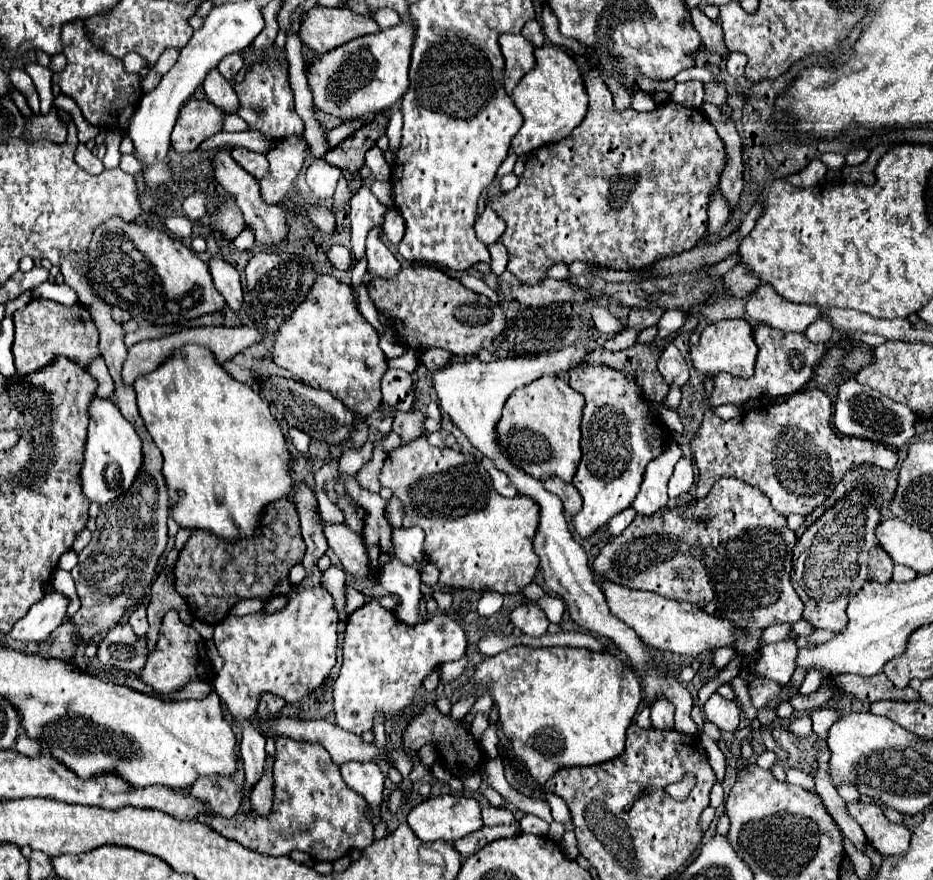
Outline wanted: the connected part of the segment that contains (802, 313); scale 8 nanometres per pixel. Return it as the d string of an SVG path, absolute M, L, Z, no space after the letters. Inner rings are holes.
M762 284L750 294L746 314L756 322L766 322L784 332L806 332L806 328L822 316L822 310L814 304L784 300L770 284Z

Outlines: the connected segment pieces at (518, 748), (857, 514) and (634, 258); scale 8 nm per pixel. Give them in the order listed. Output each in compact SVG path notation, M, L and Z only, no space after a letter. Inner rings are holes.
M512 646L498 656L486 658L472 678L492 688L494 702L500 710L500 726L510 738L514 756L522 760L536 782L546 782L552 772L570 766L592 766L608 762L624 752L626 728L642 702L640 682L632 668L608 652L592 652L588 648L550 646L528 648Z
M854 490L848 494L846 500L838 502L832 510L828 510L822 518L818 518L796 542L794 546L794 558L792 558L792 586L800 600L804 602L804 620L812 624L814 630L826 628L832 630L834 634L842 632L848 624L846 608L850 600L860 592L860 588L866 582L890 582L892 580L892 568L894 562L878 548L878 540L874 536L876 524L880 522L880 512L872 502L872 496L864 490Z
M592 68L584 74L584 84L586 84L586 90L590 96L590 108L588 108L588 114L582 120L582 124L576 126L570 136L566 136L558 142L552 142L552 144L544 144L542 148L526 154L526 164L524 164L524 174L520 176L520 184L506 194L500 194L496 198L488 198L488 206L508 224L506 232L500 238L500 242L508 248L508 254L510 254L508 270L514 276L518 276L518 280L522 280L524 284L536 284L536 282L544 280L546 270L558 262L570 264L570 262L582 260L582 262L594 262L600 266L608 266L614 270L644 268L644 266L656 262L658 258L674 256L674 254L682 254L686 250L692 250L702 240L702 236L706 234L708 200L710 200L712 190L720 182L720 172L724 170L724 164L726 164L726 152L724 152L724 142L720 140L716 128L704 118L704 112L700 108L684 108L672 100L658 104L658 108L652 112L636 112L634 108L626 108L620 112L614 108L612 92L608 90L604 78L600 76L600 72L596 68Z

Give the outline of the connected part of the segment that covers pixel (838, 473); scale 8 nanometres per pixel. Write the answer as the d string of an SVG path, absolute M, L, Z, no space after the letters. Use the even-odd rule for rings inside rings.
M812 388L812 390L800 390L788 396L782 402L774 402L768 408L762 410L748 410L742 416L734 420L720 420L712 408L704 412L704 420L700 430L690 440L690 450L694 454L694 466L698 468L698 482L694 498L702 500L710 492L712 484L722 476L734 476L750 486L760 488L770 496L772 506L788 514L810 514L814 508L822 506L826 498L834 492L842 476L856 464L876 464L880 468L892 470L898 462L898 454L884 444L862 440L862 438L846 438L832 430L830 426L832 416L832 400L824 390Z

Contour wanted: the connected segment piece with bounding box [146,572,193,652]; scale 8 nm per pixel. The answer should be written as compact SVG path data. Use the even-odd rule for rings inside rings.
M172 572L170 574L158 574L152 588L150 588L150 604L146 608L148 610L148 624L150 624L150 630L146 634L148 652L152 652L156 648L162 618L166 616L168 610L172 609L176 609L184 623L191 625L193 617L190 615L186 602L182 600L182 596L178 596L178 592L174 592Z

